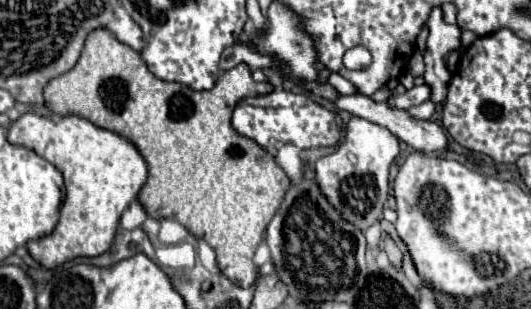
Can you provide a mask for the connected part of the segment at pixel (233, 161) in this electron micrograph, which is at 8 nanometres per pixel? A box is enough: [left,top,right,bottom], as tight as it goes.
[44,28,290,288]

